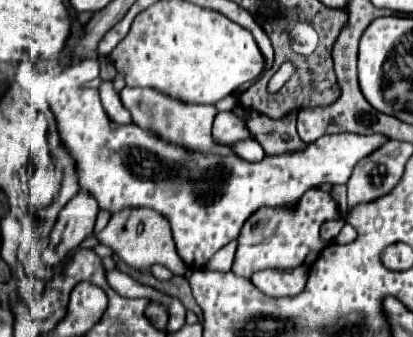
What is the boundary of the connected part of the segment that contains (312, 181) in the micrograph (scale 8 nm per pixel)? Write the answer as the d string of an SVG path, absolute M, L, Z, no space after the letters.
M87 59L83 63L67 67L61 75L53 79L47 91L47 103L57 119L57 131L61 143L75 161L79 191L85 191L91 197L95 197L99 209L105 209L109 213L115 213L115 205L131 205L131 207L149 207L167 217L173 229L177 253L189 269L205 267L205 263L221 247L237 239L245 219L249 219L253 211L261 207L293 209L307 189L319 187L323 183L331 185L347 183L357 161L361 161L387 141L387 137L383 135L355 135L355 133L323 135L315 143L309 143L303 151L265 155L259 163L239 159L237 155L197 155L197 151L185 151L175 143L165 143L165 139L157 139L151 131L135 127L135 123L129 125L113 123L97 99L97 89L81 89L81 85L95 79L97 73L99 73L97 59Z

